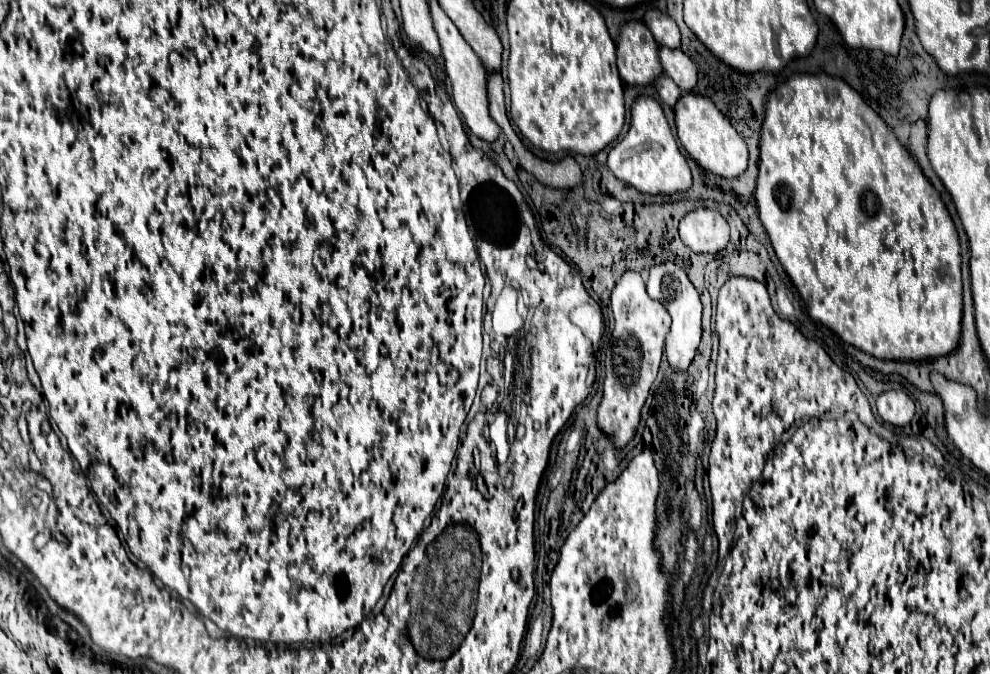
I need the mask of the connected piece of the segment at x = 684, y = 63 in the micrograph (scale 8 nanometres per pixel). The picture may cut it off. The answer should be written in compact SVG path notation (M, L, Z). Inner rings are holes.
M660 47L660 61L664 67L664 75L674 79L674 83L678 83L678 87L682 87L682 91L690 93L696 87L698 69L684 51Z

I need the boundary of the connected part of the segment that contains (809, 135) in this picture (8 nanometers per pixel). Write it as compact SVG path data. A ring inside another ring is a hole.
M826 73L794 74L773 89L766 101L766 117L762 123L760 137L760 175L754 191L758 203L758 215L776 257L784 265L792 283L796 285L800 297L812 319L830 327L842 341L854 345L856 349L888 361L924 361L950 355L960 341L962 329L962 279L960 279L960 243L956 227L932 183L924 177L920 165L898 143L892 129L876 115L870 105L854 91L846 81L830 77Z

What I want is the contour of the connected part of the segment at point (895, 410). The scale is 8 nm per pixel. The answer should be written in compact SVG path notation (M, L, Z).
M884 391L876 397L878 415L896 427L904 427L914 417L914 401L902 391Z

